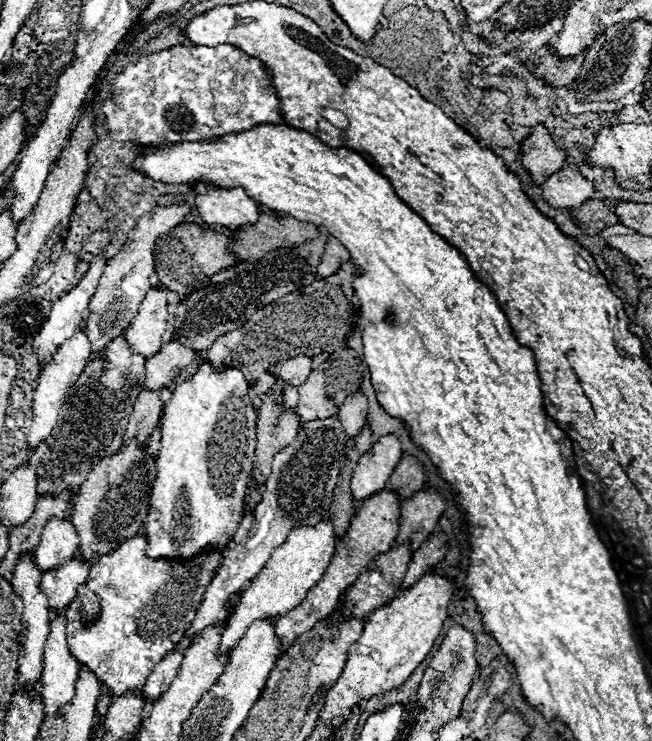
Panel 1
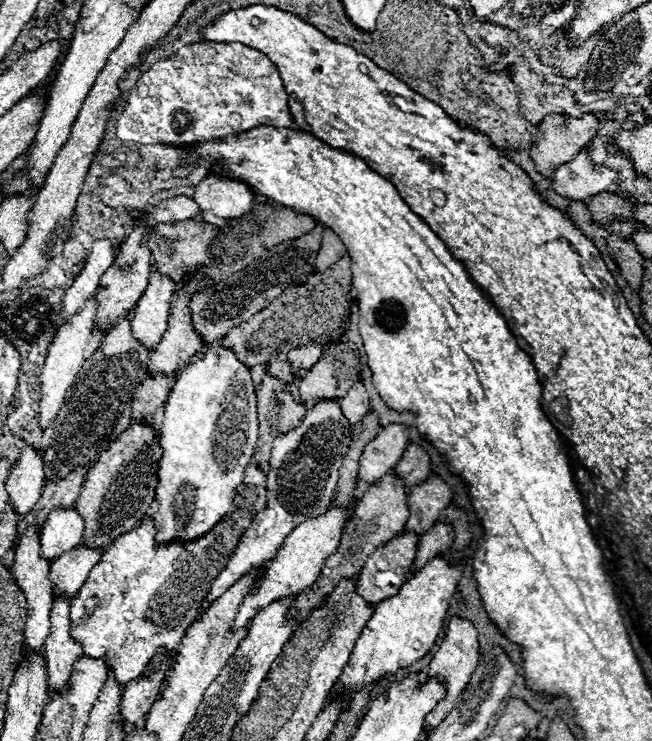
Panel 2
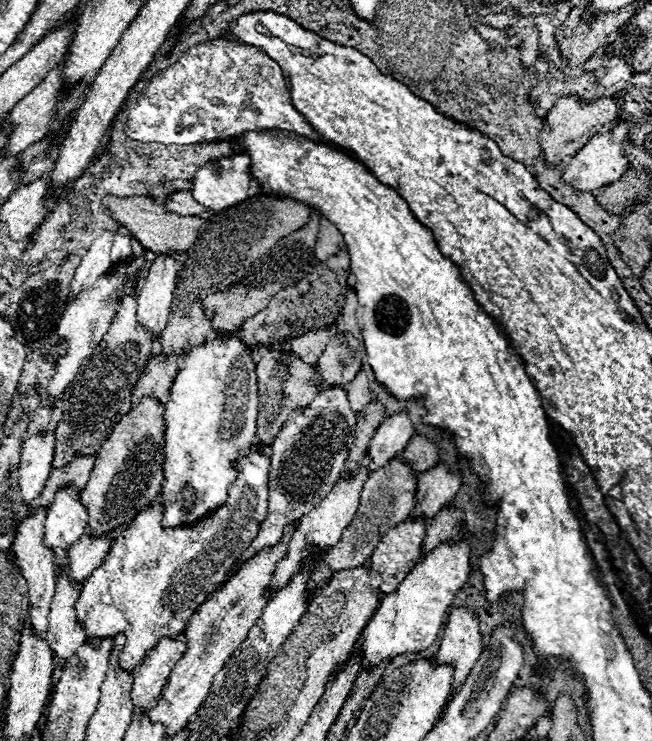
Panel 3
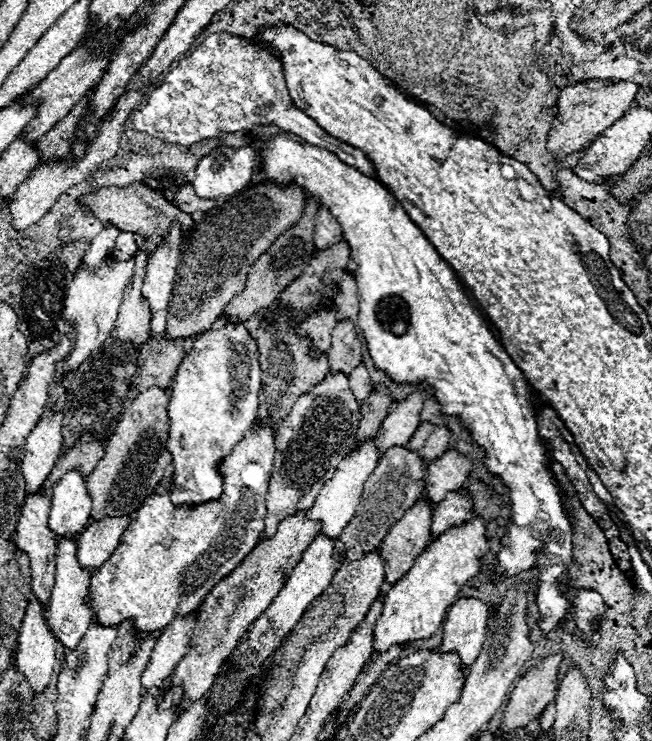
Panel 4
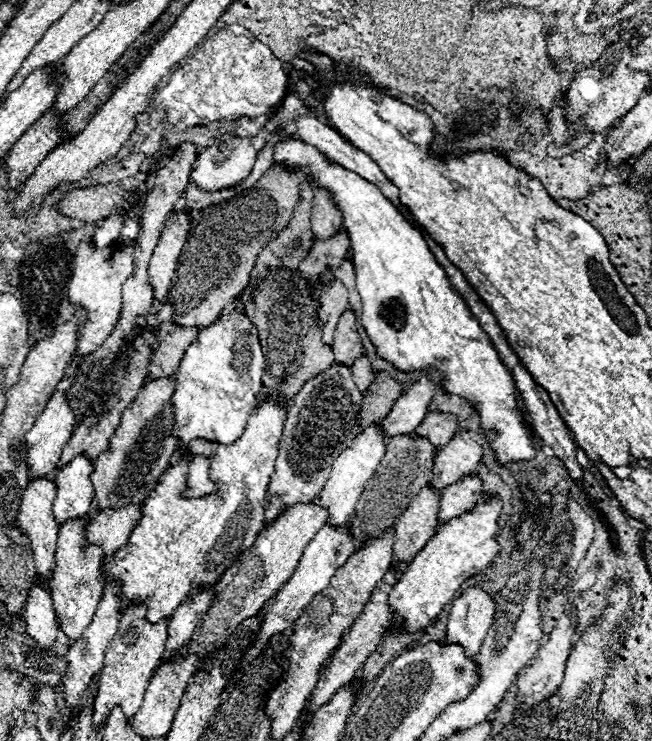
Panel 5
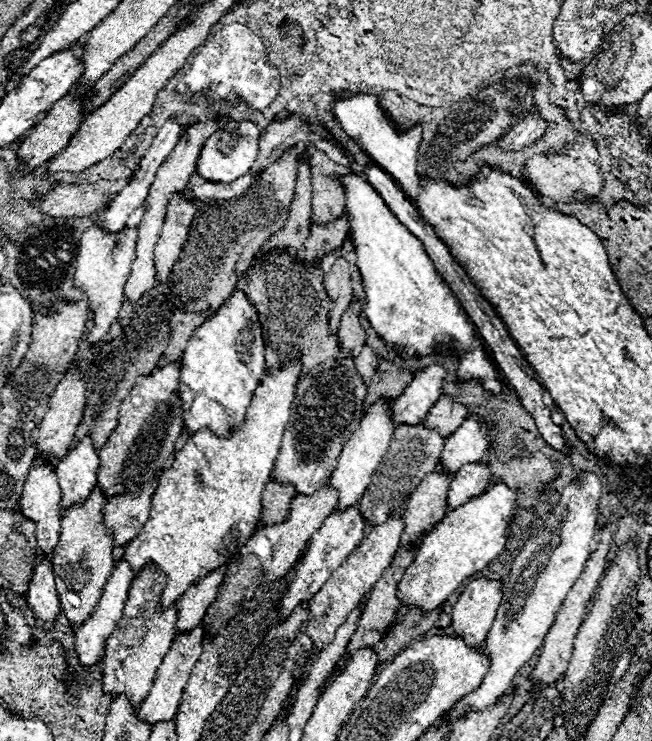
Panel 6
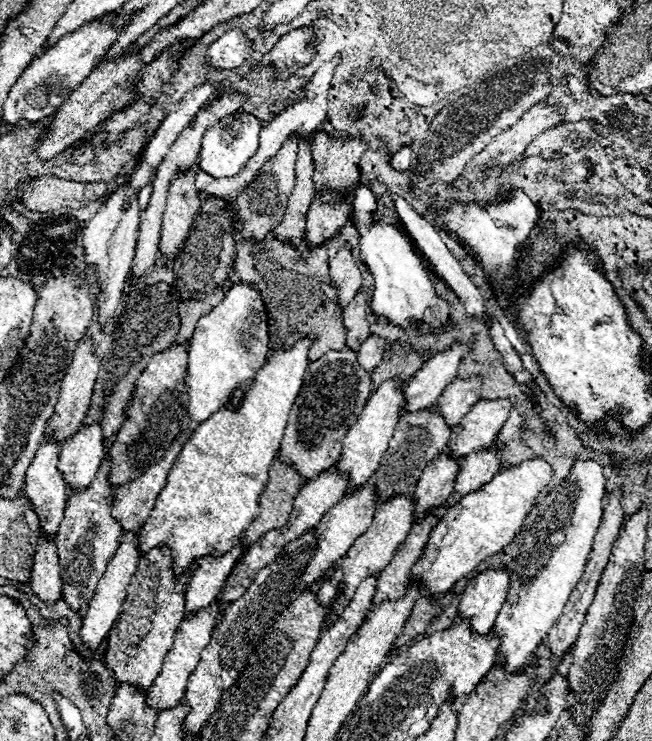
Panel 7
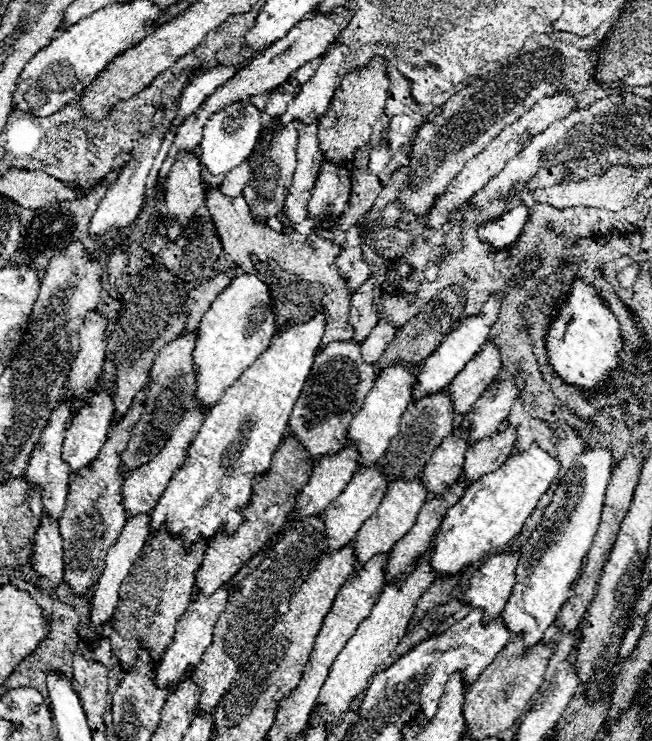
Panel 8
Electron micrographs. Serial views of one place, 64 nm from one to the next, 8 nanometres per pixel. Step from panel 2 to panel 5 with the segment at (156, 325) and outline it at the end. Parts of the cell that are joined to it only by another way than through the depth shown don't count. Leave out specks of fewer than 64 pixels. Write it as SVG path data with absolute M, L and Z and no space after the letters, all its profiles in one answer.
M172 210L158 240L158 246L154 248L150 260L150 284L158 300L162 300L170 290L176 272L176 262L186 242L188 224L190 224L190 210L182 210L182 212Z

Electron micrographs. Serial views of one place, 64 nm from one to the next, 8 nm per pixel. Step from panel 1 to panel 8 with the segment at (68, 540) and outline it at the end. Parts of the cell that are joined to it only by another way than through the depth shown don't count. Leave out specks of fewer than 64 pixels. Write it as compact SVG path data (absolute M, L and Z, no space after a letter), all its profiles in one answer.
M98 376L96 386L88 394L84 394L86 404L82 406L80 412L76 412L76 416L72 418L72 424L68 426L68 434L66 434L66 442L64 442L64 460L70 464L70 468L74 472L78 472L82 466L90 464L98 456L104 440L108 438L114 398L112 398L112 392L98 390L98 384L100 384L100 376Z

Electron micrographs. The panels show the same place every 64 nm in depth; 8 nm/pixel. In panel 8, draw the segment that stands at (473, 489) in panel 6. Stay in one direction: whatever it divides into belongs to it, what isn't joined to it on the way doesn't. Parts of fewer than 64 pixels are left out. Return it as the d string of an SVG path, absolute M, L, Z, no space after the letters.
M506 426L504 430L498 430L496 434L474 442L466 452L462 468L462 474L468 480L468 484L476 482L486 472L500 468L500 464L504 464L504 460L512 452L514 442L516 442L516 428L512 426Z

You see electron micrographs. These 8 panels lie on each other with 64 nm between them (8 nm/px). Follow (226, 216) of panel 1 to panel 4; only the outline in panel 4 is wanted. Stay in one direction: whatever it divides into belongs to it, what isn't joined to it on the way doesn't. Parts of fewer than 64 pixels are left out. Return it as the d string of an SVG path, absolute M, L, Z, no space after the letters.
M250 144L240 148L220 146L198 162L192 172L192 186L204 198L238 194L250 184L256 160L258 156Z

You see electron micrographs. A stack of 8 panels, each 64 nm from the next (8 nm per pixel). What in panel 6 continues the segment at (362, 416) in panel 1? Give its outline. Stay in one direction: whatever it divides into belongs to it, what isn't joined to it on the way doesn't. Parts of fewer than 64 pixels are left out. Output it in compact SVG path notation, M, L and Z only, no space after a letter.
M364 346L362 352L354 358L356 362L356 370L360 372L360 376L364 376L364 382L370 380L378 368L378 356L370 346Z

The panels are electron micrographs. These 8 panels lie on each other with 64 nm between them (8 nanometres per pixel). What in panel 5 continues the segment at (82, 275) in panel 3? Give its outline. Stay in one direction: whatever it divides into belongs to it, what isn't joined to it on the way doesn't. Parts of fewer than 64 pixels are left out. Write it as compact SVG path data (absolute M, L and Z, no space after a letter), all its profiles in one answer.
M108 216L108 218L104 218L100 222L100 226L94 230L96 248L104 248L104 244L112 244L114 240L118 240L122 226L124 226L124 218L122 216Z

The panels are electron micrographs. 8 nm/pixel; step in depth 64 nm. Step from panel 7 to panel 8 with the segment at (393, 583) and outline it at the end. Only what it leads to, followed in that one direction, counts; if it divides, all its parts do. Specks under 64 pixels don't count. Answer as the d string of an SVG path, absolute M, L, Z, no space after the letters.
M460 476L444 494L438 494L424 502L416 524L392 548L388 568L386 568L386 582L392 582L398 576L398 572L406 570L410 566L410 562L428 548L428 544L432 542L432 536L440 528L442 518L446 516L448 508L452 508L464 496L466 488L468 488L468 482L464 480L464 476Z

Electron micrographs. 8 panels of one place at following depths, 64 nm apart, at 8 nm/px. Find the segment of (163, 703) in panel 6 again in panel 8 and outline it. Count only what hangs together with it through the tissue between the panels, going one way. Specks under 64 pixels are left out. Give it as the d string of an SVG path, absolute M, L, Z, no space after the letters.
M224 582L214 594L204 596L198 594L192 598L188 610L180 616L178 624L176 624L176 632L172 636L172 644L168 646L168 650L162 656L162 664L158 668L156 674L156 684L158 686L170 686L170 690L174 690L178 686L178 682L184 678L184 672L188 666L194 666L200 662L200 656L204 654L204 650L208 648L208 644L212 642L212 634L214 634L214 624L220 618L220 614L224 612L226 604L228 604L228 582Z

